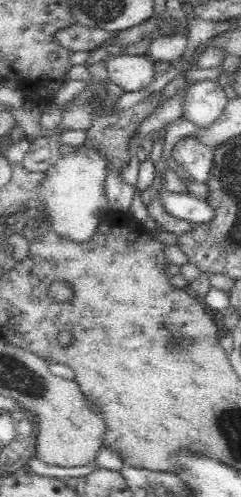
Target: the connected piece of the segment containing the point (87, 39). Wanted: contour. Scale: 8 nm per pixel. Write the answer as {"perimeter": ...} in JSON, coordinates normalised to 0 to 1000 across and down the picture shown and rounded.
{"perimeter":[[[311,46],[286,54],[261,54],[245,62],[220,66],[220,85],[253,89],[253,93],[311,103],[378,103],[402,91],[419,91],[427,82],[444,82],[469,64],[415,58],[378,58]]]}

